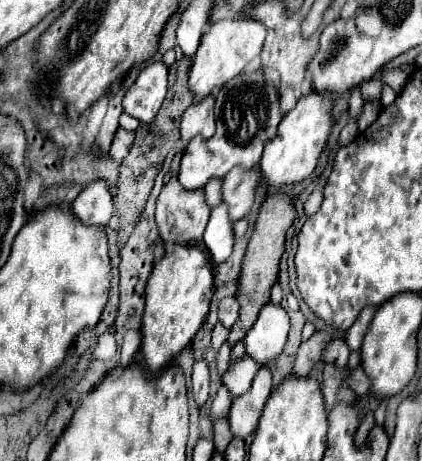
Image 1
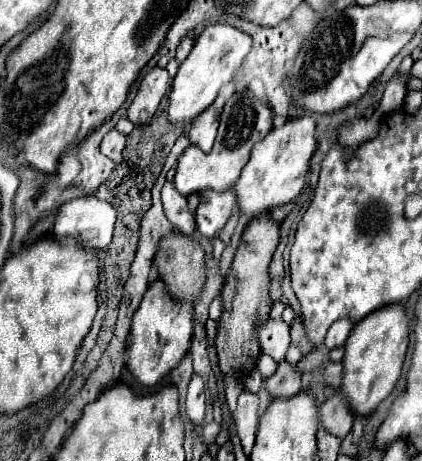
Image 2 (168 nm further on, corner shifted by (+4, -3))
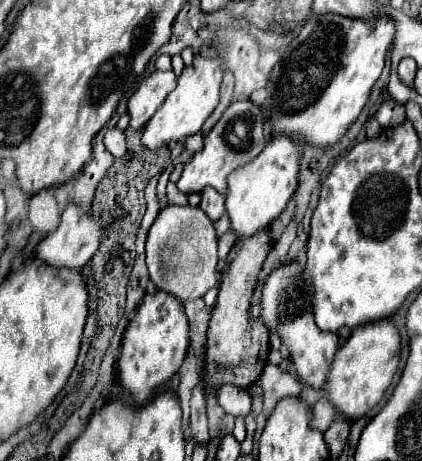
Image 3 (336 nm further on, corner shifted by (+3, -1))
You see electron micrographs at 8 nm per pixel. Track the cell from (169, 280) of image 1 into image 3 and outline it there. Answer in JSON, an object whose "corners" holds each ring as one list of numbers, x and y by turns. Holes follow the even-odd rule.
{"corners":[[164,291,146,295,136,311,134,321,124,333,122,351,118,357,118,377,122,385,132,393,136,403,144,403,160,383,168,381,178,371,186,349,188,319,182,311,182,303]]}

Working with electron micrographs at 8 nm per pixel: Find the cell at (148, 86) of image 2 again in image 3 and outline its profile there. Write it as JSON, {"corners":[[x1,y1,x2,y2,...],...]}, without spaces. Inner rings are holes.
{"corners":[[156,71,150,77,142,79,136,91,128,99,130,127,142,129,174,87,176,87,176,77,172,71]]}

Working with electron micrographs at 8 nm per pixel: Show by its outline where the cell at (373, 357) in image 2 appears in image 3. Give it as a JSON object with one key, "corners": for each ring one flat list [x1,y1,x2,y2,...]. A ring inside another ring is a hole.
{"corners":[[392,319,372,321,368,325,352,329,348,341,338,349,330,365,326,383,328,401,336,407,340,415,348,417,348,421,364,417,390,387,398,363,400,363,400,333]]}

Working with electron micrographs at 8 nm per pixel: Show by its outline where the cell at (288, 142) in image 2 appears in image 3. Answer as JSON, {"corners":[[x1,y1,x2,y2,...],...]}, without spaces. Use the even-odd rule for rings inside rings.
{"corners":[[274,135,256,159,248,161,228,175,226,211,232,221,232,231,238,237,250,237,252,233,268,227,284,211,298,187,298,169,300,147,290,137]]}

